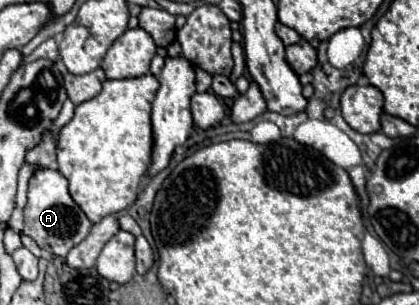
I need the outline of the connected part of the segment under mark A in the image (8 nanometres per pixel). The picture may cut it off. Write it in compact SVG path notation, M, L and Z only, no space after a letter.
M39 169L29 179L27 205L25 205L25 227L23 235L31 237L41 249L51 251L57 257L65 257L77 243L85 239L91 229L91 221L71 199L67 179L55 169Z

